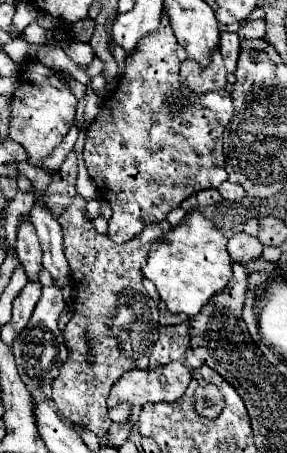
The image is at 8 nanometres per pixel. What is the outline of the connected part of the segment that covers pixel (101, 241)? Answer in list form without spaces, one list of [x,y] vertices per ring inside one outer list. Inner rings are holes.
[[[76,194],[72,198],[72,204],[58,216],[58,222],[64,230],[64,252],[70,262],[72,270],[72,286],[76,292],[74,298],[74,314],[70,322],[64,328],[66,346],[70,348],[70,356],[64,362],[60,376],[52,384],[52,400],[56,404],[56,410],[68,418],[72,424],[82,424],[90,428],[96,436],[102,436],[108,432],[112,420],[108,416],[106,408],[106,396],[110,388],[128,372],[134,368],[148,368],[148,358],[152,352],[152,346],[158,338],[158,308],[156,302],[146,294],[142,286],[142,264],[148,258],[150,242],[142,242],[138,236],[130,242],[116,244],[108,238],[108,234],[98,234],[92,220],[86,216],[84,198]]]

